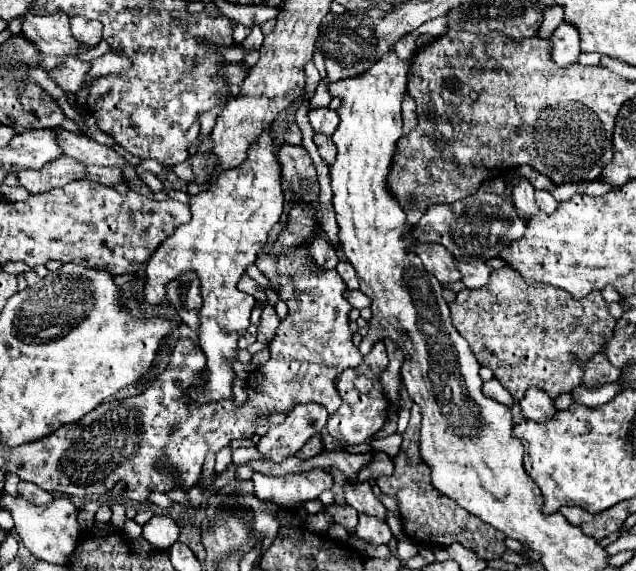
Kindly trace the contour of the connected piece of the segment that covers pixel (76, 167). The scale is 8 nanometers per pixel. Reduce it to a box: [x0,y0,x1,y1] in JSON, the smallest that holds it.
[18,157,84,195]

